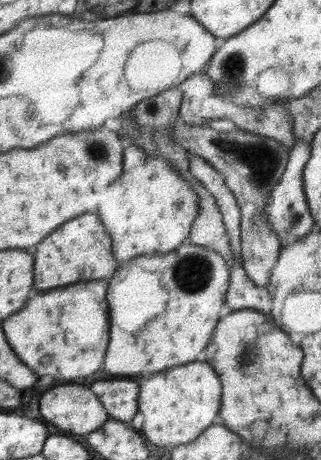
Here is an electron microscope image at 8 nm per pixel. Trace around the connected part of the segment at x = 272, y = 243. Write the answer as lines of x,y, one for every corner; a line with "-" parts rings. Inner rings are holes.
183,120
175,123
173,136
179,146
187,150
189,156
197,156
223,175
225,185
239,205
239,246
241,247
241,266
245,276
258,287
264,287
269,278
269,270
279,254
280,242
271,233
267,216
263,212
267,193
273,189
284,171
288,153
276,140
247,132
215,132
211,128
189,125

